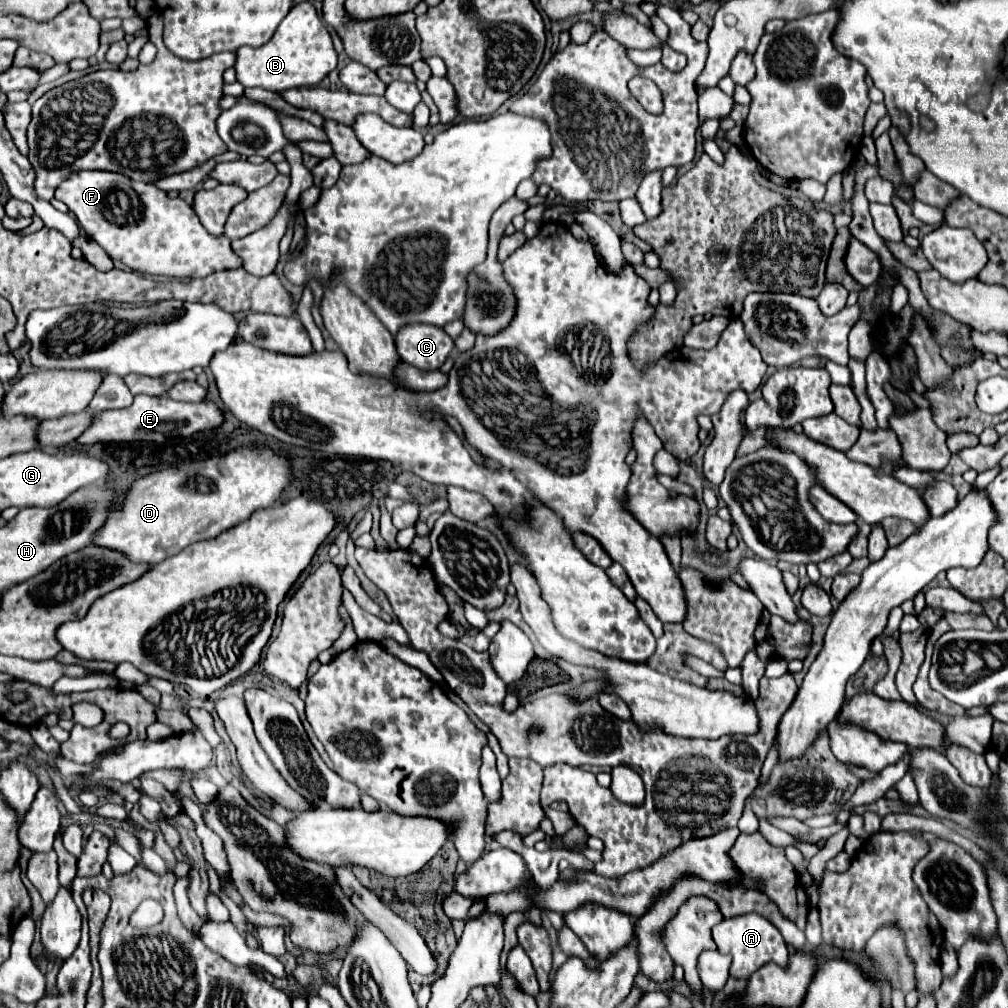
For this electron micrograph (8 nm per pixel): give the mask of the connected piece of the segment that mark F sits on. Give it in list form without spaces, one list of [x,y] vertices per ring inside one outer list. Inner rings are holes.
[[[81,170],[57,186],[55,198],[67,204],[89,238],[132,271],[171,278],[205,278],[219,270],[243,268],[229,238],[211,236],[185,200],[171,198],[153,184],[107,170]]]

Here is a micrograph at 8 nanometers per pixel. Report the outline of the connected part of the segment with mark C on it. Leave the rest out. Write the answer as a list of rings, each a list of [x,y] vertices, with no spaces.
[[[419,322],[403,326],[395,334],[395,346],[399,358],[419,370],[437,370],[455,348],[443,328]]]

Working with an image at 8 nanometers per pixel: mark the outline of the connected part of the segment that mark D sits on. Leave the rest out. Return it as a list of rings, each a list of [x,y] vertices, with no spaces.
[[[243,444],[223,456],[211,456],[211,458],[189,462],[177,468],[153,472],[133,482],[133,488],[127,500],[119,506],[117,512],[113,512],[107,518],[105,526],[97,532],[95,544],[111,548],[111,550],[119,550],[127,554],[129,560],[133,562],[159,564],[161,560],[175,556],[189,544],[215,538],[221,532],[241,524],[257,508],[273,506],[277,498],[281,496],[281,492],[291,484],[291,480],[293,480],[291,460],[283,452],[273,450],[265,444]]]

